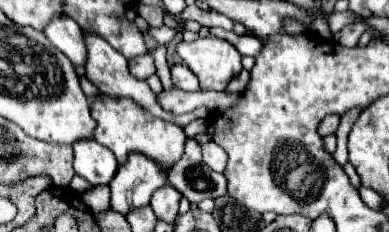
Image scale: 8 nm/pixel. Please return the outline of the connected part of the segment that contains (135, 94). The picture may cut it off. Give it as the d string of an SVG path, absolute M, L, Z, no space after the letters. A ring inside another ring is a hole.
M85 35L85 43L87 43L87 51L89 51L89 53L87 53L87 55L89 55L89 57L87 57L87 65L85 65L87 79L101 91L101 95L107 95L107 97L113 97L113 99L131 99L133 103L137 103L137 105L141 105L145 111L149 111L153 117L161 117L161 119L171 121L171 123L175 123L175 125L179 125L179 127L189 125L189 123L195 121L199 115L205 115L205 109L195 109L195 111L183 113L183 115L175 115L175 113L165 111L165 109L159 105L159 101L157 101L157 93L153 93L151 87L149 87L145 81L135 79L135 77L129 73L125 57L123 57L119 51L113 51L111 45L109 45L105 39L101 39L101 37L97 37L97 35Z

